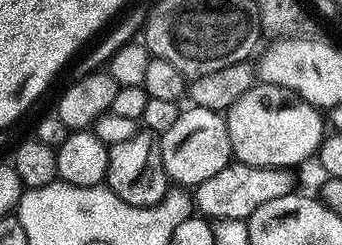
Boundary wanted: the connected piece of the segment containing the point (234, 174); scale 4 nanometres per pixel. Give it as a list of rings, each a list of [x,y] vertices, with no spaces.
[[[231,163],[224,171],[216,171],[209,179],[204,179],[193,190],[193,204],[206,218],[215,222],[220,220],[246,221],[256,211],[256,207],[264,207],[271,199],[280,199],[284,195],[295,192],[293,168],[277,169],[276,167],[252,167],[241,163]]]

